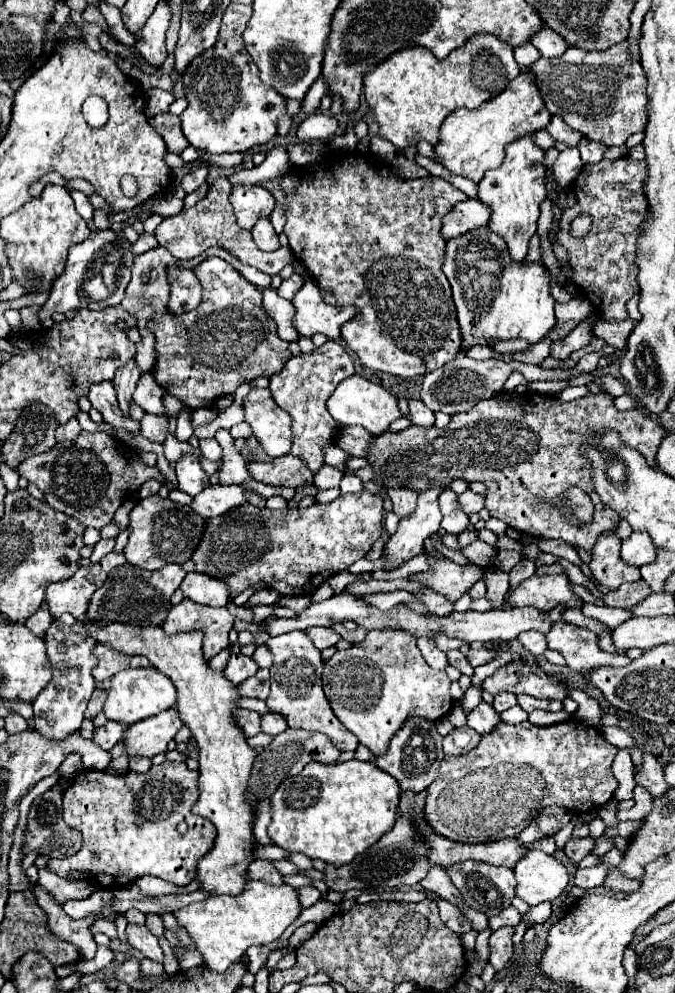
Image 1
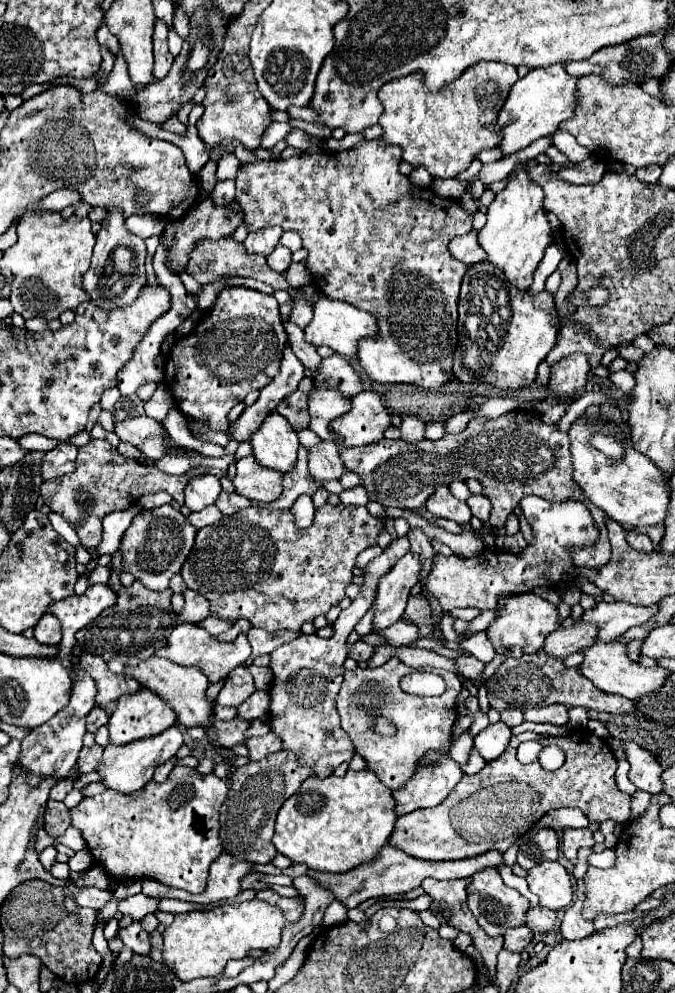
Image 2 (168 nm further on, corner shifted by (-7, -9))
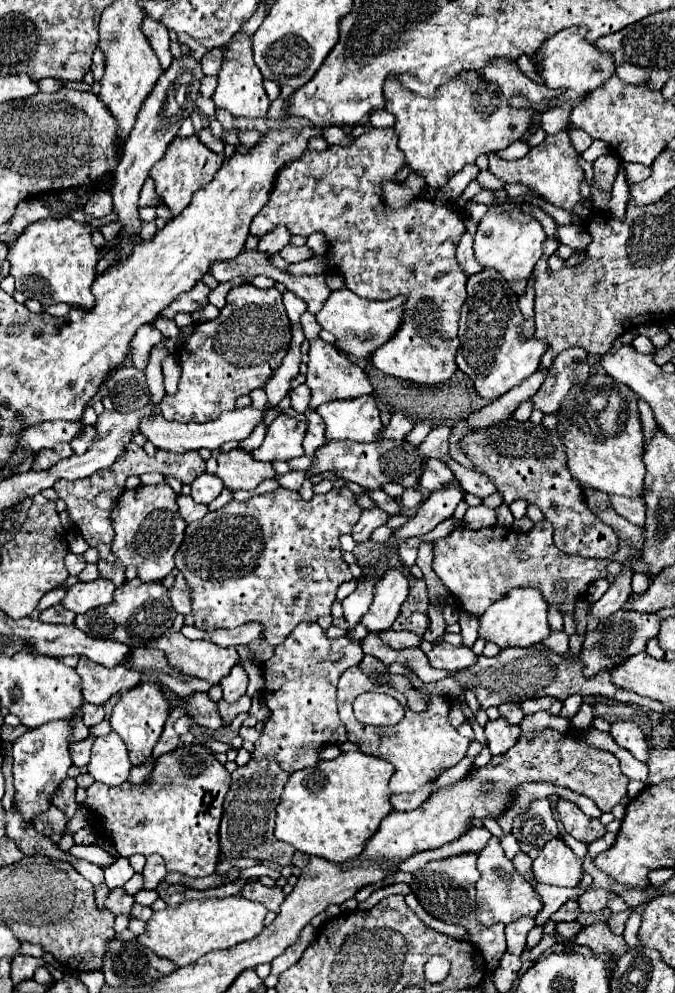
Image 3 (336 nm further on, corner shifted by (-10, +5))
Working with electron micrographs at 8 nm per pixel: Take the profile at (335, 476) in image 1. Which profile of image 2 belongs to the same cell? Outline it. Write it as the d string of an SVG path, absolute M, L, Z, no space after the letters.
M321 442L309 450L309 470L317 480L339 480L347 472L337 446L331 442Z

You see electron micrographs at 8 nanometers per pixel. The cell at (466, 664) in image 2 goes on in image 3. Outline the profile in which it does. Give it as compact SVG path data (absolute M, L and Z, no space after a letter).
M440 642L428 652L428 660L432 668L442 668L446 672L458 672L462 668L472 666L478 660L478 656L472 652L472 648L466 648L466 646L454 648L448 642Z

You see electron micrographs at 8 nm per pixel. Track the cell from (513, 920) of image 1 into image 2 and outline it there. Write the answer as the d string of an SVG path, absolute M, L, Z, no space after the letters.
M515 926L505 934L505 948L521 952L533 940L533 932L527 926Z

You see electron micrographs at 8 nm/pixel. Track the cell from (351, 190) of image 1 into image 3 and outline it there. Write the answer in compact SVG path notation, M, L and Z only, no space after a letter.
M372 128L346 148L330 146L324 152L306 150L302 158L288 164L278 174L270 200L252 220L250 232L260 238L278 224L286 226L288 232L302 236L322 232L330 242L330 250L326 254L330 266L344 276L346 288L350 288L354 294L372 300L386 300L398 294L408 296L402 328L390 342L372 354L372 364L388 376L420 386L434 386L446 382L458 370L454 358L460 346L458 320L460 306L466 300L466 274L456 260L456 248L464 232L464 218L460 210L454 210L456 206L434 206L432 200L418 198L404 208L390 208L382 196L382 182L394 182L394 174L402 166L404 154L398 148L398 138L394 136L392 128Z

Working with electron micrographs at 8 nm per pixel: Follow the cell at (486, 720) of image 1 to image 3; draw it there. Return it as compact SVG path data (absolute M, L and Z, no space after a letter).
M504 718L488 722L484 730L488 736L488 748L494 756L506 754L518 742L518 736L520 736L520 728L508 724Z

